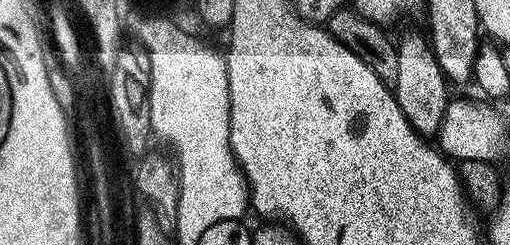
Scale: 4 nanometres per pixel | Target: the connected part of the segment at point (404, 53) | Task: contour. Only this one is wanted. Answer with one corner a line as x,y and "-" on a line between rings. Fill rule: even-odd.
423,32
404,33
395,42
398,75
394,82
396,102
414,131
425,139
432,139
440,132
442,115
450,100
449,82
440,69
429,38
-
421,33
421,34
420,34

